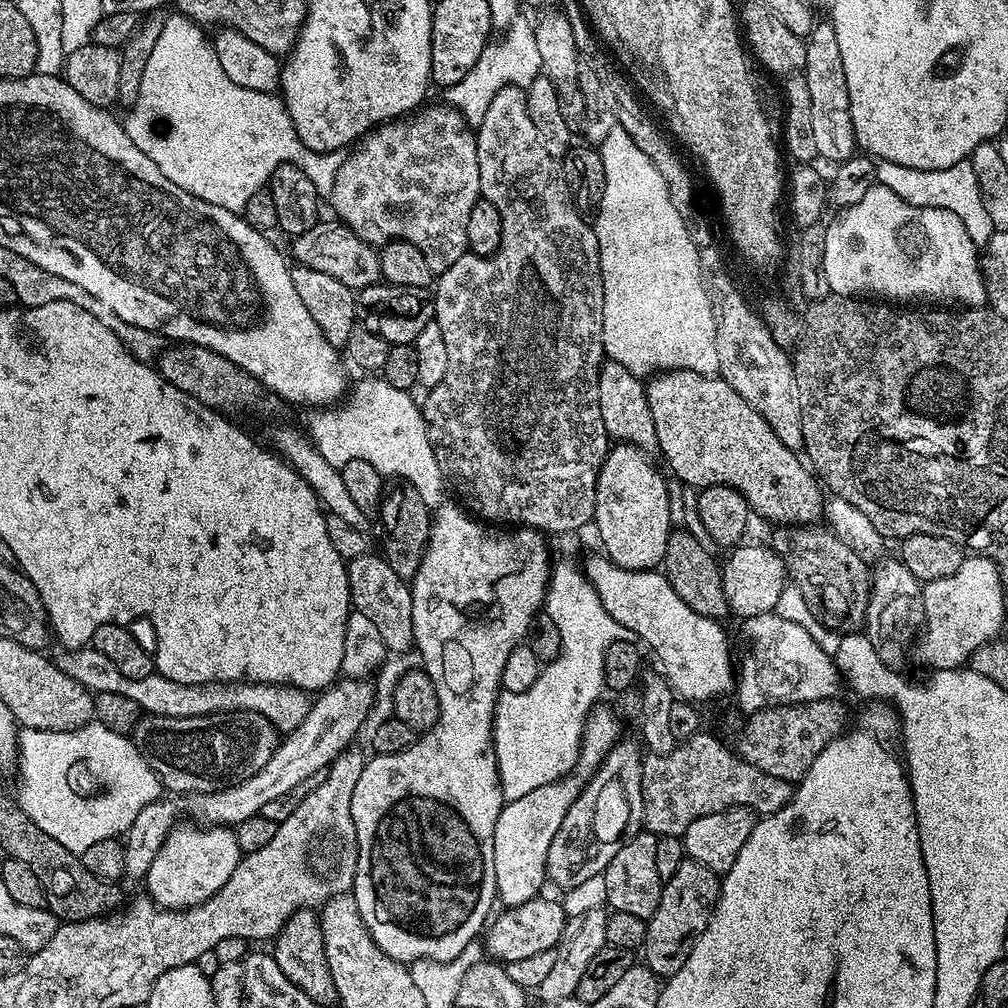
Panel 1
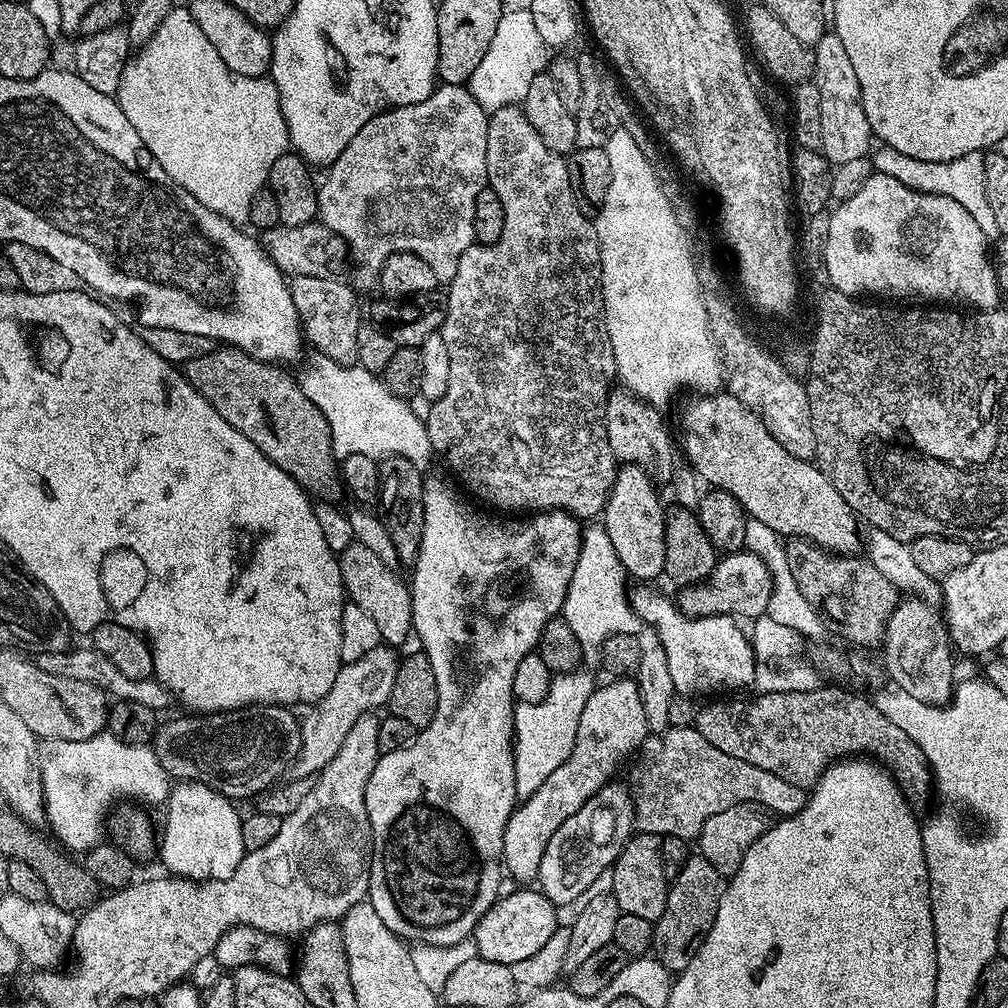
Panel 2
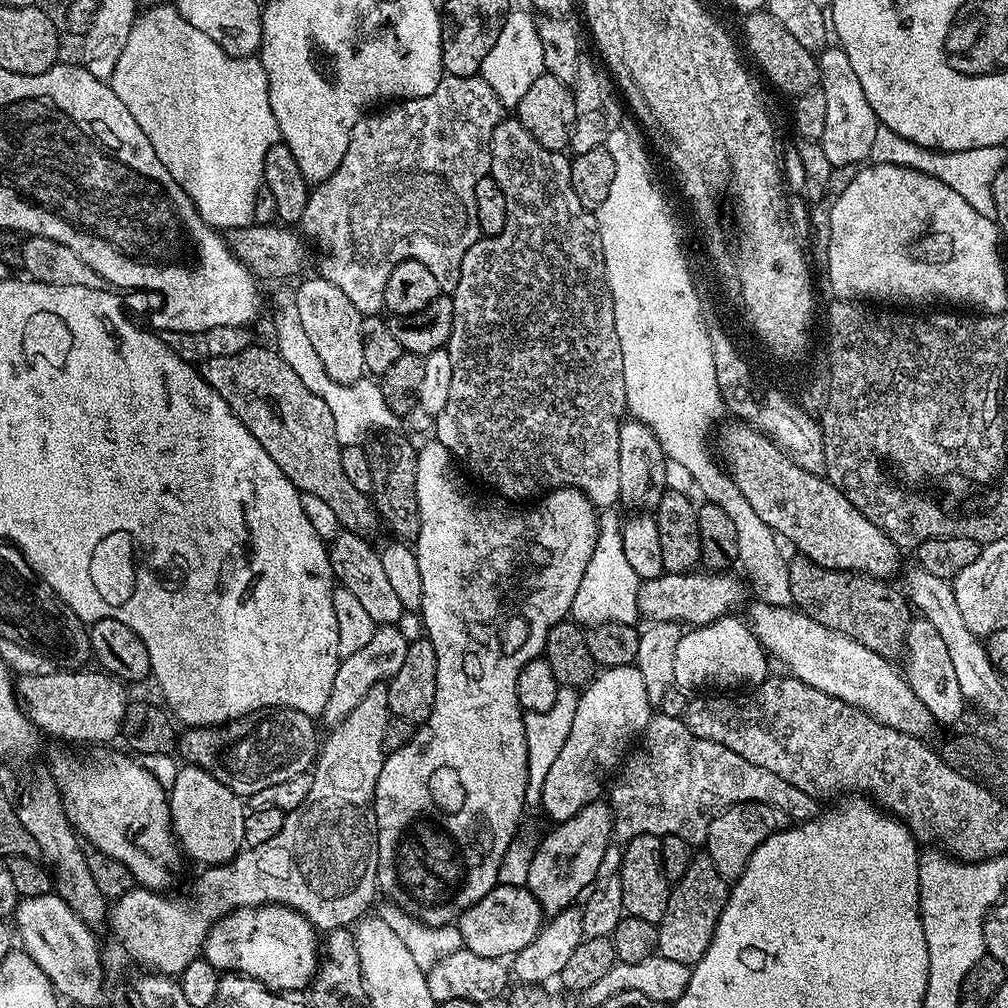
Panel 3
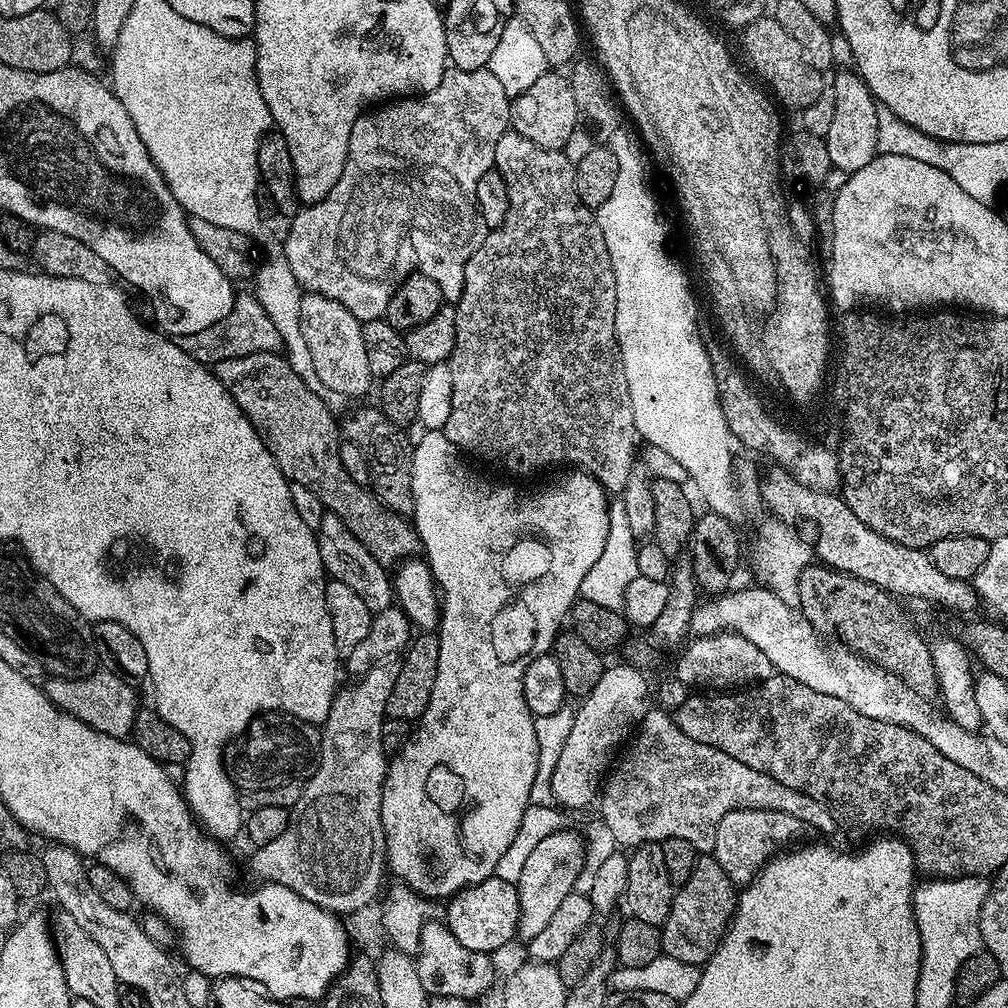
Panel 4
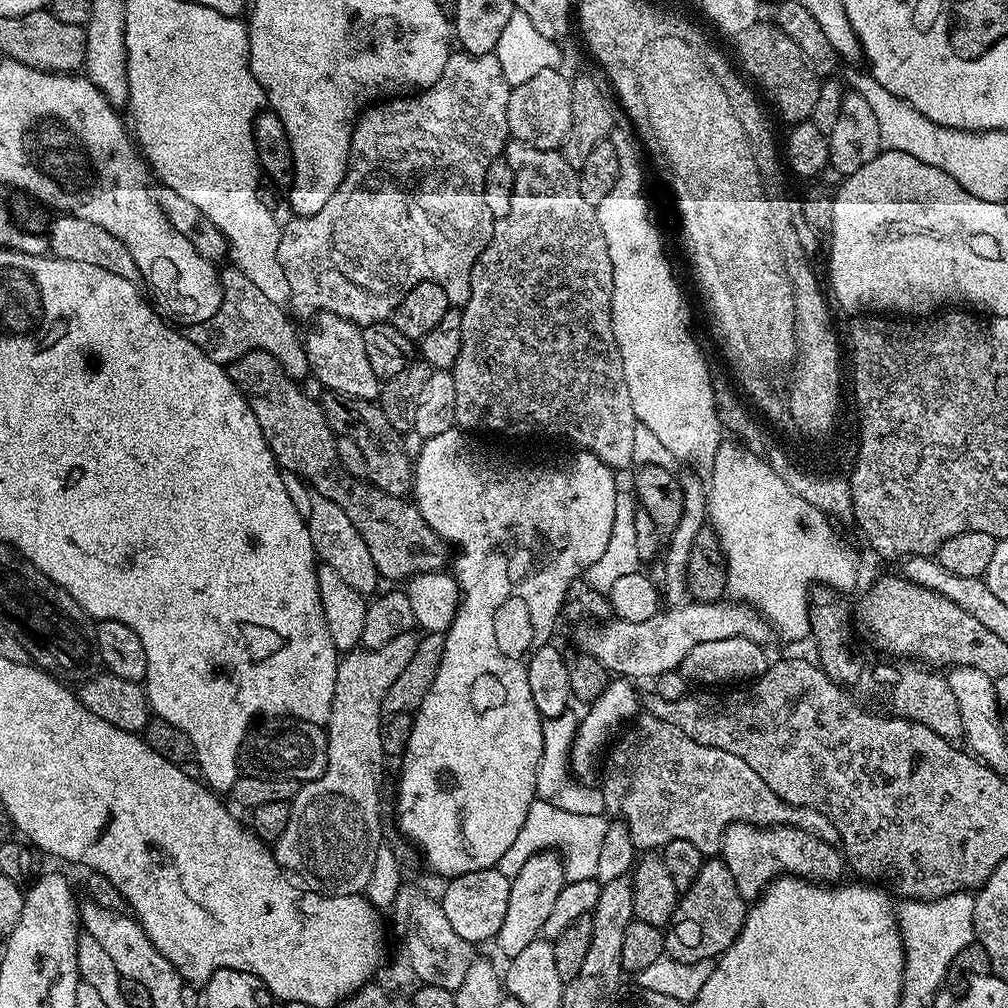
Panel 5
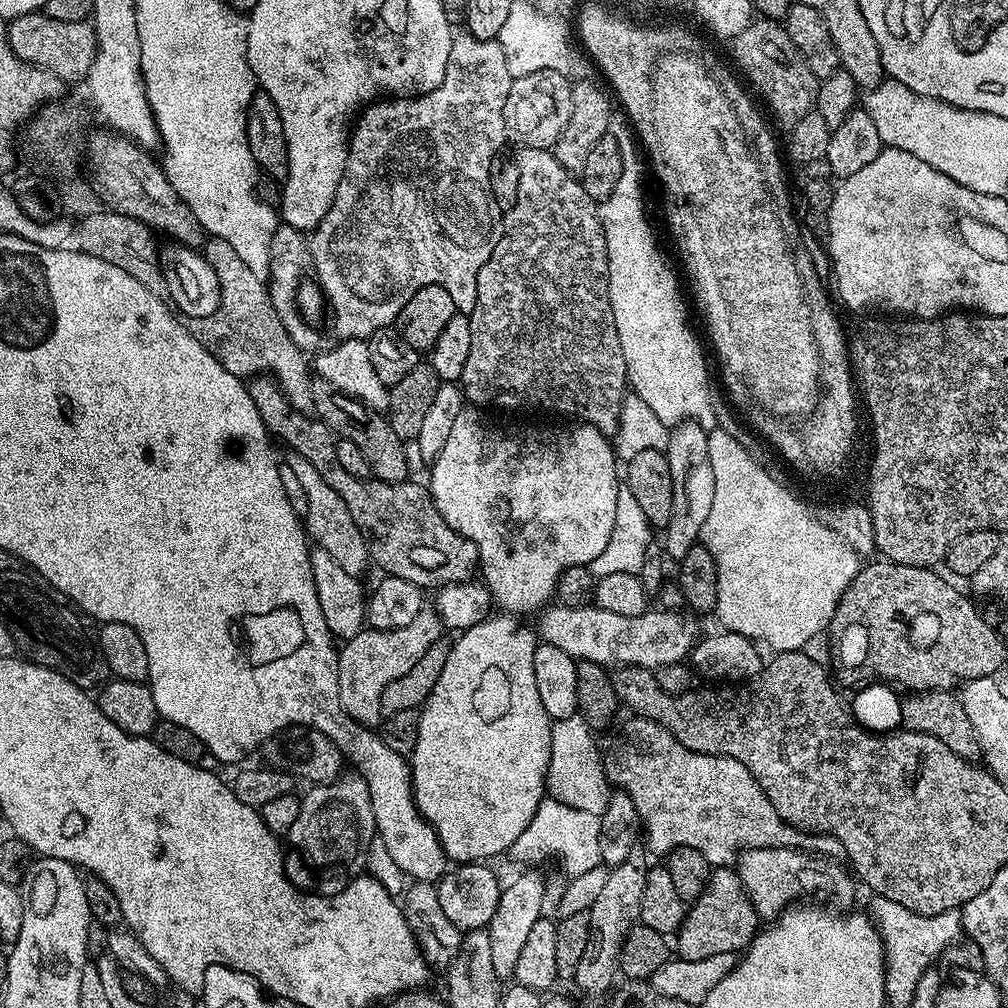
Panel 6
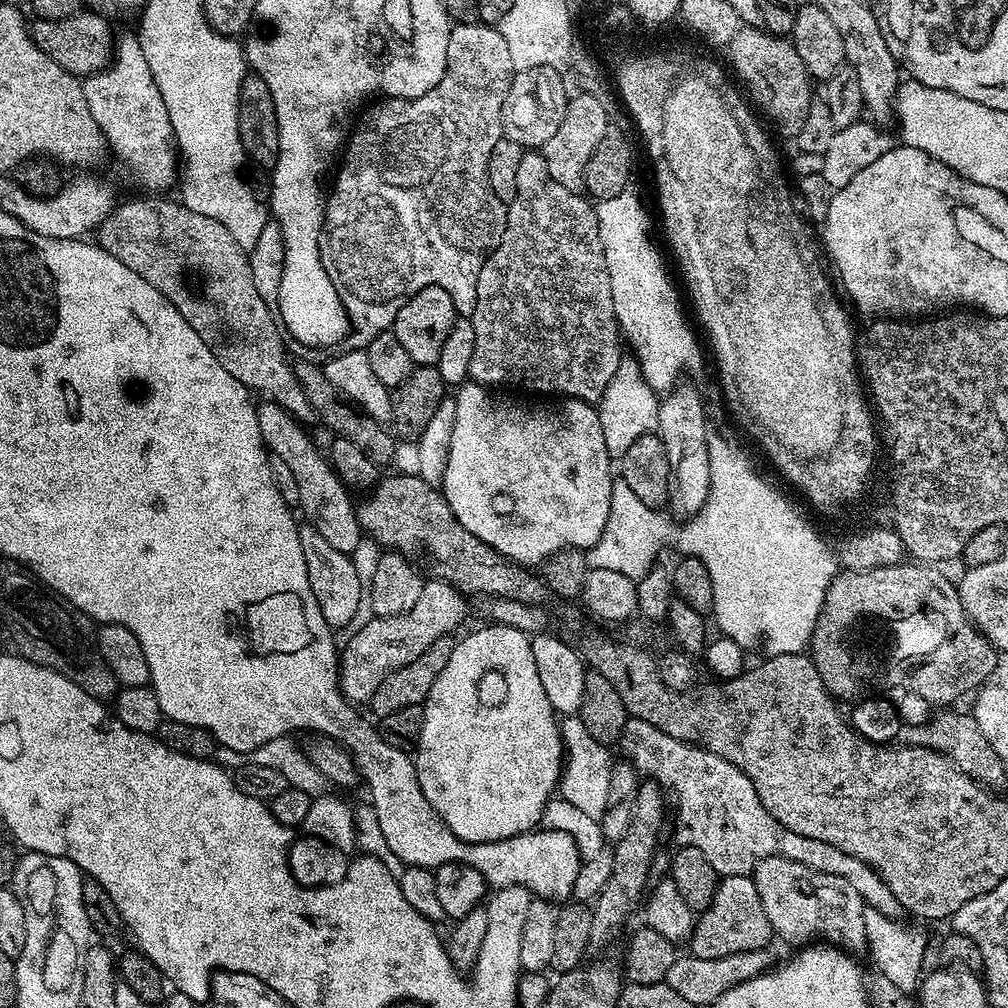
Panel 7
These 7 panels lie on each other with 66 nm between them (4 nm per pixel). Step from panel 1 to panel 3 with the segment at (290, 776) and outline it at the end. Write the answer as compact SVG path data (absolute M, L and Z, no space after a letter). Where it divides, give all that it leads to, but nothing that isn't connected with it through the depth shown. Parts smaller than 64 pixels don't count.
M394 624L379 625L367 646L362 646L362 650L341 659L338 674L334 674L334 687L330 689L330 702L326 702L322 713L322 720L325 720L328 726L342 723L346 714L350 714L350 710L354 710L354 706L358 706L358 702L362 702L362 698L366 698L372 688L391 680L393 674L402 666L410 640L409 637L404 637L400 630Z

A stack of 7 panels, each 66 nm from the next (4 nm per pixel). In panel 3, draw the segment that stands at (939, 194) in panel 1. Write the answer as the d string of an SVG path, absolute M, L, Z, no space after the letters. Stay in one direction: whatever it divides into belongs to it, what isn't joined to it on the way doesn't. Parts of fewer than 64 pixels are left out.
M880 126L874 134L874 146L870 146L868 160L874 164L893 164L910 170L918 170L922 174L930 174L946 182L950 190L962 194L962 198L966 198L966 202L970 202L970 206L974 206L978 214L994 217L994 198L990 194L990 186L994 182L994 174L998 174L998 170L1005 167L1004 151L1005 149L1001 146L982 146L978 150L941 152L934 148L918 146L894 134L894 130Z

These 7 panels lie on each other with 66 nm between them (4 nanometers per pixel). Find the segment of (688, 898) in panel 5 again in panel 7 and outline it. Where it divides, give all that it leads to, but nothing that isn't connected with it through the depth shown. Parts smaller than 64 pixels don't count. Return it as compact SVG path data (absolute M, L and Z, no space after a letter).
M751 875L726 876L717 883L710 906L696 916L690 952L698 958L726 958L730 954L767 948L770 944L768 939L773 939L773 936L766 910L762 910L762 898L758 898Z

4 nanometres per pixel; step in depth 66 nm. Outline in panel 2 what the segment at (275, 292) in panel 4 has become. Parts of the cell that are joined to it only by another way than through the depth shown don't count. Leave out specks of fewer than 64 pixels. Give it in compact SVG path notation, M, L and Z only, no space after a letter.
M313 351L308 365L301 372L298 372L300 389L318 410L326 418L330 426L330 438L332 439L332 454L337 458L343 458L350 454L366 454L377 458L387 456L401 456L410 462L414 462L417 468L427 469L428 459L434 456L432 443L428 437L428 425L411 408L407 399L396 396L385 386L383 379L377 373L366 370L362 367L345 366L326 358L321 352Z

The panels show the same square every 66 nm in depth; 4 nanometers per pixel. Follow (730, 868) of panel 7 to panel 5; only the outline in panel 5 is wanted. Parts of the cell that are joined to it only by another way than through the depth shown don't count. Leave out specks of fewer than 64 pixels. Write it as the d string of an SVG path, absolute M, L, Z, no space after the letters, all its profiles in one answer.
M651 714L637 715L632 726L624 737L620 736L611 745L607 753L602 791L605 805L611 811L613 808L620 812L619 819L627 824L637 849L660 850L665 844L685 840L694 842L705 857L712 858L719 853L720 841L731 824L771 826L777 823L777 801L770 798L766 782L762 782L762 778L758 778L758 774L754 774L754 770L750 770L738 754L730 754L714 746L702 746L694 742L694 738L686 738L678 726L670 726L670 722Z

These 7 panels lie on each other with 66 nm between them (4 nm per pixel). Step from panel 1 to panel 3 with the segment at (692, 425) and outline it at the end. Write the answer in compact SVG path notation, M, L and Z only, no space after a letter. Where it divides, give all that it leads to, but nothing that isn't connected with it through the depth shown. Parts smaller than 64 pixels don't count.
M733 419L733 424L719 425L720 428L720 454L719 459L735 486L742 492L743 498L750 502L754 510L768 527L772 528L777 537L789 540L796 547L795 551L801 556L807 556L818 566L830 570L842 570L843 572L861 572L863 576L874 576L878 580L887 581L888 576L896 572L900 564L901 549L887 536L866 514L862 514L823 475L816 475L796 466L787 454L775 444L769 436L763 436L759 430L743 419Z

